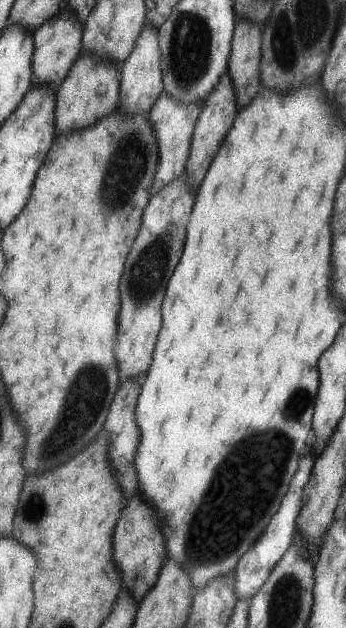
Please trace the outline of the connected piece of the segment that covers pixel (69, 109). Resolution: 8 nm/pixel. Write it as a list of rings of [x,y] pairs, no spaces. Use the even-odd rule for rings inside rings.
[[[88,53],[79,54],[74,60],[72,68],[67,71],[67,76],[55,90],[54,94],[54,134],[64,135],[73,133],[76,129],[85,129],[101,117],[108,115],[118,104],[119,68],[96,59]]]

